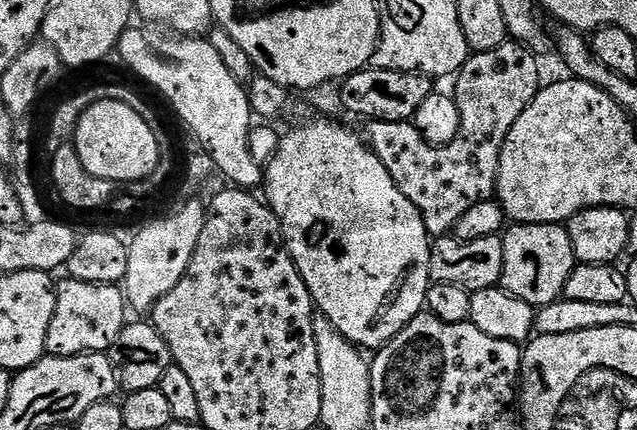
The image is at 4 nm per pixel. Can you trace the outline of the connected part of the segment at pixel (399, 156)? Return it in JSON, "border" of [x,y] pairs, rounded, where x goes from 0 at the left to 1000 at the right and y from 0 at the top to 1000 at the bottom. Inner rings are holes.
{"border":[[[797,93],[786,112],[774,112],[774,121],[741,123],[736,135],[739,191],[727,191],[711,209],[714,240],[724,260],[724,298],[717,316],[703,340],[677,340],[655,307],[644,281],[637,284],[590,284],[578,281],[573,328],[590,363],[611,391],[611,409],[630,437],[636,458],[661,493],[667,512],[667,530],[678,549],[702,549],[713,537],[717,512],[736,493],[750,470],[772,467],[777,430],[786,381],[786,349],[793,335],[793,316],[799,316],[799,298],[812,288],[812,270],[824,260],[824,251],[840,230],[840,216],[849,205],[846,191],[846,144],[841,119],[830,109]]]}

